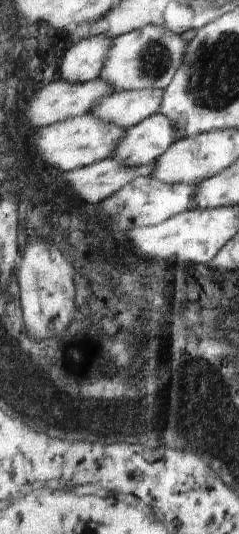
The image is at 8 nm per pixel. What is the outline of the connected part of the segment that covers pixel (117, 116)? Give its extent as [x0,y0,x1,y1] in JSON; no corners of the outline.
[89,89,163,130]

